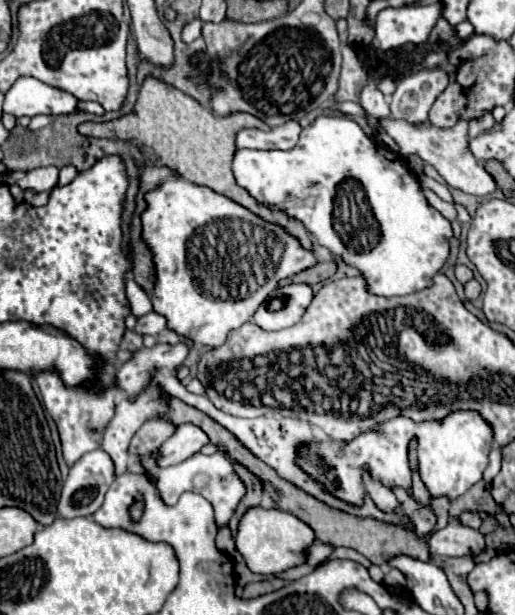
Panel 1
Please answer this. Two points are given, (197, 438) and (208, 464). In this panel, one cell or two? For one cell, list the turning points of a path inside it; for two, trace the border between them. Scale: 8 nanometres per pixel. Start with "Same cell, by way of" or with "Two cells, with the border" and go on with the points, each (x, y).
Two cells, with the border (151, 454), (153, 455), (153, 460), (156, 460), (157, 468), (166, 468), (177, 465), (200, 452)

